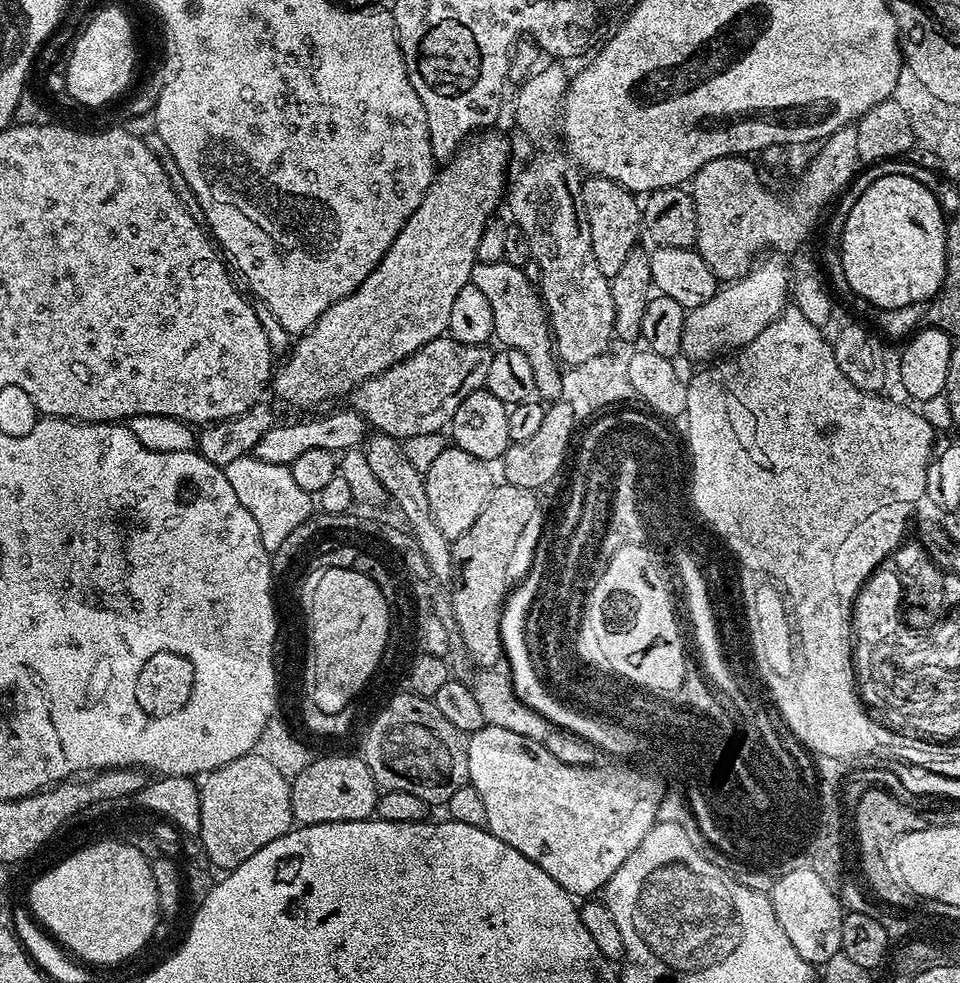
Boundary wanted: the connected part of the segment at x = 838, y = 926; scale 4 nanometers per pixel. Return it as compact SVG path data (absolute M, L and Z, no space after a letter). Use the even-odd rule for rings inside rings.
M796 869L785 876L775 877L771 898L774 914L778 914L786 938L790 938L794 950L802 954L807 964L822 966L840 952L845 910L834 889L826 886L814 870Z

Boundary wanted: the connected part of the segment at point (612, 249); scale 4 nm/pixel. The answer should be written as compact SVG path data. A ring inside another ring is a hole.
M589 175L580 185L580 203L584 206L584 213L590 226L590 246L594 250L594 262L598 262L598 270L611 278L622 267L622 262L629 257L630 251L638 247L638 241L642 236L642 204L633 193L623 188L618 182L614 182L605 176Z

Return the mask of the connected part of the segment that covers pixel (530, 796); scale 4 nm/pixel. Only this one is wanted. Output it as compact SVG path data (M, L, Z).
M487 723L482 730L469 735L468 757L468 779L474 790L482 794L488 831L506 842L506 846L514 846L518 854L526 854L534 866L542 866L558 886L576 898L588 896L591 892L599 893L614 870L638 850L642 838L646 838L658 822L654 804L661 804L666 795L663 782L648 772L623 768L620 762L608 762L612 764L605 768L590 764L570 766L554 758L543 742Z

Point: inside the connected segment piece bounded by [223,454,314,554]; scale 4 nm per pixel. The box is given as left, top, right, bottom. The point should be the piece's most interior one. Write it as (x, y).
(278, 505)

